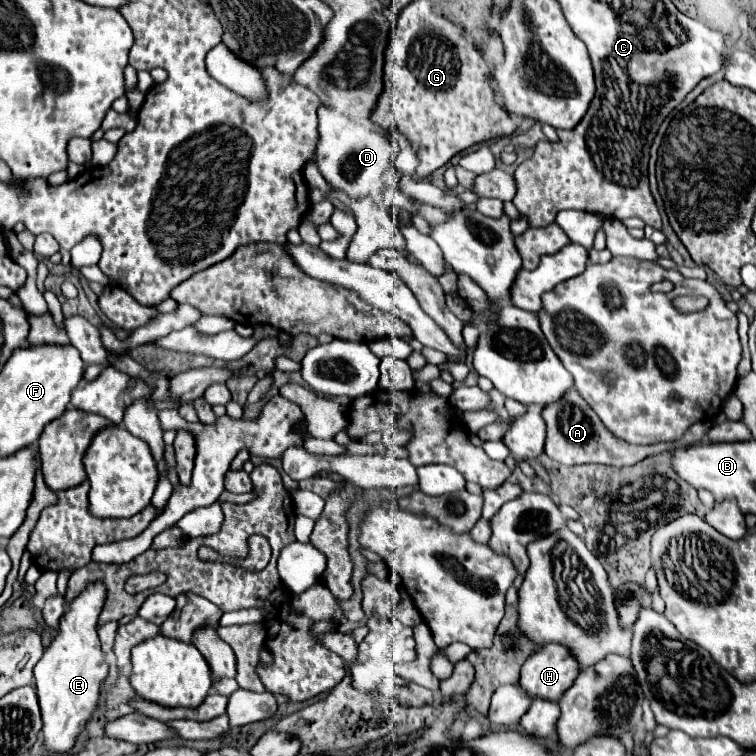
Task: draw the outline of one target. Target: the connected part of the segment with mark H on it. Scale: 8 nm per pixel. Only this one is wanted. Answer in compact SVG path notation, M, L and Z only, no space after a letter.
M544 644L524 662L518 684L532 698L558 700L578 674L580 666L564 644Z

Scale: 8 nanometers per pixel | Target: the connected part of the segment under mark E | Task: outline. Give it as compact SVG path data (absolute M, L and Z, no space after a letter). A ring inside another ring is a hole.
M88 584L84 594L76 596L68 604L64 616L60 618L56 638L50 642L50 646L44 650L44 656L34 666L38 702L44 722L42 734L48 752L68 752L74 746L76 736L84 730L86 722L96 710L102 680L108 676L108 664L98 638L98 616L102 612L104 600L104 584Z

